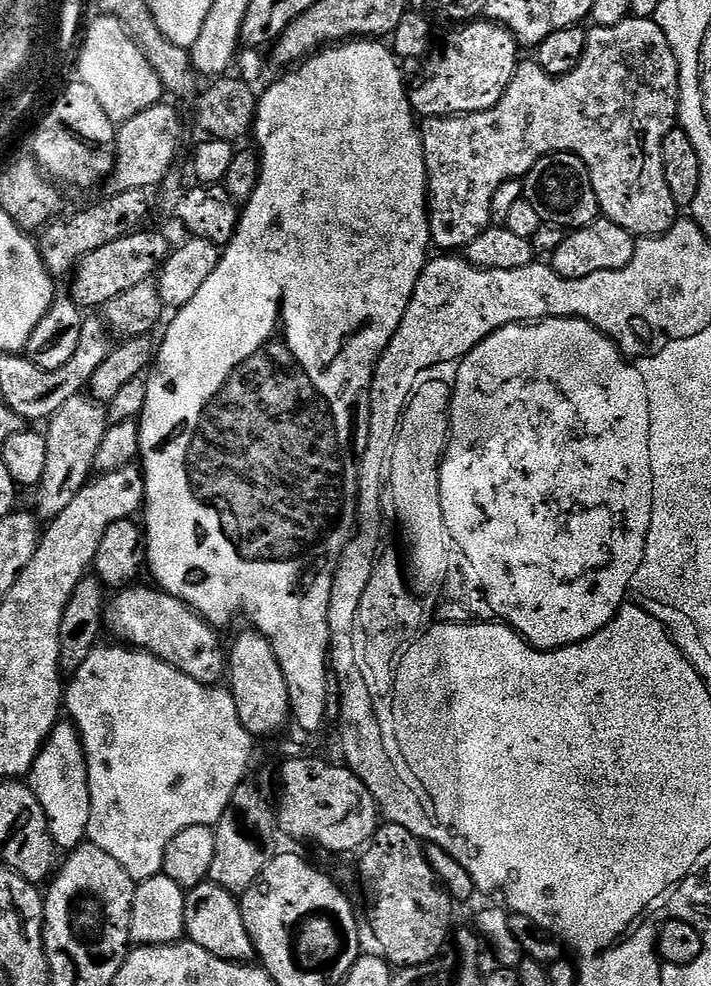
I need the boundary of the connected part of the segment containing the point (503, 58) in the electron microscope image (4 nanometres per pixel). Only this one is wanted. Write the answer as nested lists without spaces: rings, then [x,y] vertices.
[[[477,20],[465,23],[461,28],[464,29],[456,40],[458,50],[448,44],[440,53],[434,53],[424,68],[420,88],[411,89],[410,103],[417,117],[465,116],[498,106],[514,78],[514,70],[522,62],[521,45],[504,25]]]

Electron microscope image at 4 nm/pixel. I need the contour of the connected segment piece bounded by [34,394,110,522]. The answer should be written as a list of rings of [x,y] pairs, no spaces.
[[[81,394],[66,398],[56,413],[48,417],[44,432],[46,470],[35,489],[37,508],[34,512],[41,521],[51,522],[58,514],[62,514],[62,510],[66,510],[66,506],[70,506],[70,502],[74,502],[74,498],[78,498],[78,494],[87,486],[94,470],[94,454],[98,454],[98,445],[110,423],[107,410],[99,400]]]

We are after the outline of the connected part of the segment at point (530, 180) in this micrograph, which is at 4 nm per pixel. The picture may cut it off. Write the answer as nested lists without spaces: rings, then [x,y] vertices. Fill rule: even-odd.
[[[552,152],[549,156],[541,156],[535,166],[523,177],[523,199],[538,210],[538,218],[546,224],[557,224],[565,230],[585,228],[601,215],[598,194],[594,194],[594,186],[590,182],[588,167],[569,152]]]

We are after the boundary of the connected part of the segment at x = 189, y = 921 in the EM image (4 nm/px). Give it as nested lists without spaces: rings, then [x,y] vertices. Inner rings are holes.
[[[205,882],[187,889],[184,901],[184,934],[191,943],[202,946],[202,950],[210,950],[210,954],[218,958],[233,960],[236,964],[251,961],[256,956],[256,947],[242,918],[239,899],[233,893],[217,884]]]

